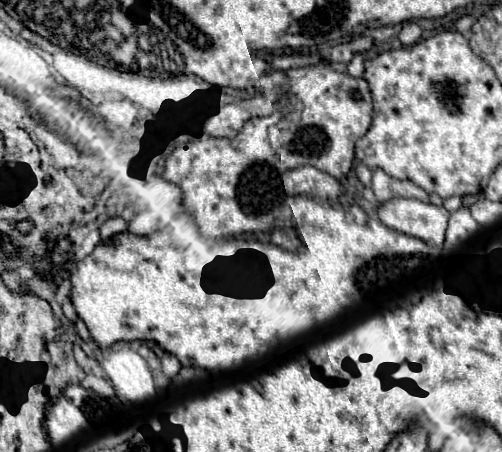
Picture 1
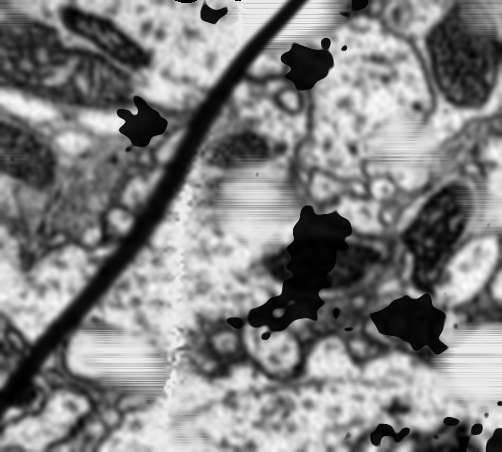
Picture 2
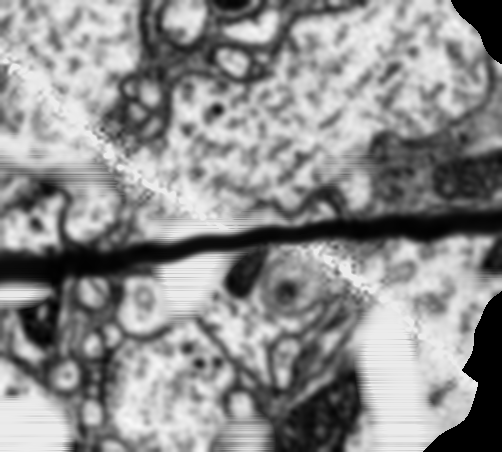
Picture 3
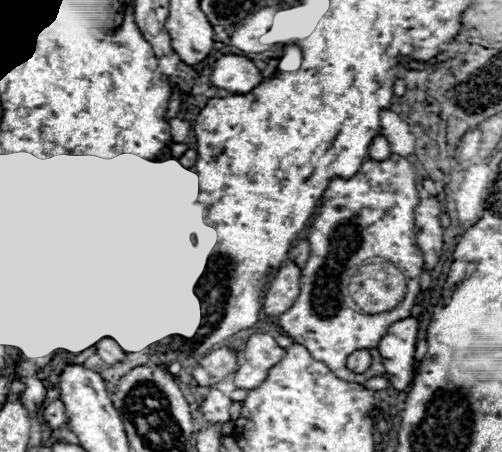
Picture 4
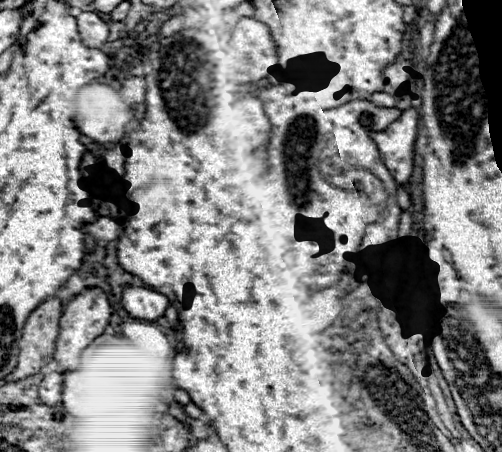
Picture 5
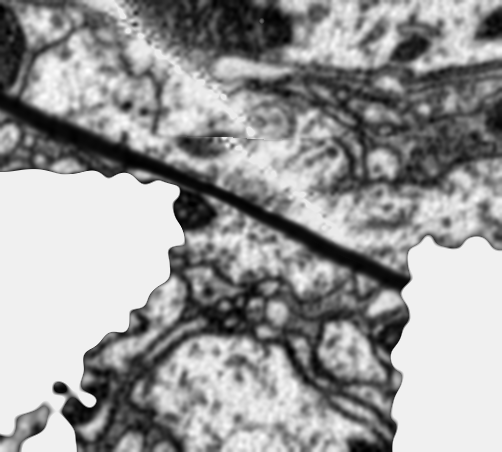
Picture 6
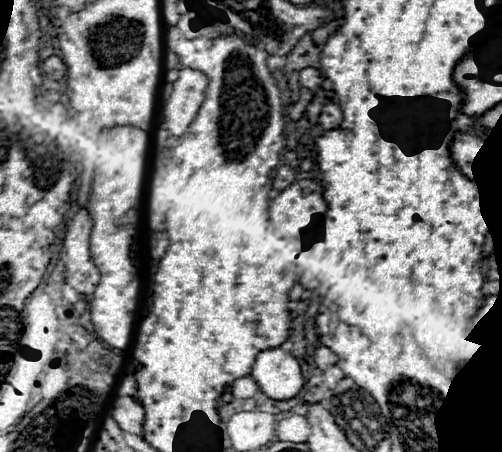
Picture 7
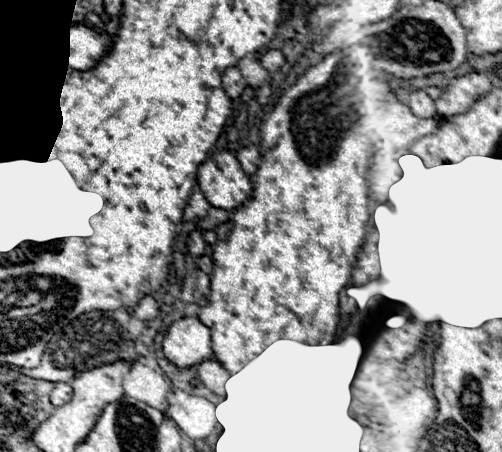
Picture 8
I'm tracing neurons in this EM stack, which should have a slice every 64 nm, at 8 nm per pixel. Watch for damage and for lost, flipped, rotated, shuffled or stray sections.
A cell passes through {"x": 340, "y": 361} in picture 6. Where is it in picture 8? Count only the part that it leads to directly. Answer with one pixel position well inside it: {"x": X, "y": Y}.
{"x": 68, "y": 424}

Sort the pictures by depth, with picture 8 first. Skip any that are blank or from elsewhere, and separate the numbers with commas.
8, 7, 1, 2, 4, 5, 3, 6

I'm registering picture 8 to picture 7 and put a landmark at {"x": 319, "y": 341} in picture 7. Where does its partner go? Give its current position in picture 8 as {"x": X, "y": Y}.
{"x": 159, "y": 291}

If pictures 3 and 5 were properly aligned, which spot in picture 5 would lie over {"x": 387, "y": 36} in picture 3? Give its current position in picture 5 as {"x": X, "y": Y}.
{"x": 250, "y": 423}

